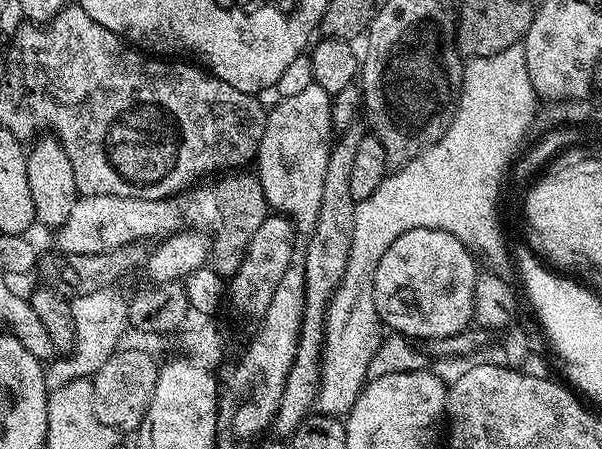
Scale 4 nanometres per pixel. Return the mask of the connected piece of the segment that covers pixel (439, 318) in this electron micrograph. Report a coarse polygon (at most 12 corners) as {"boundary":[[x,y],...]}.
{"boundary":[[401,234],[371,279],[380,321],[423,342],[475,314],[471,249]]}

